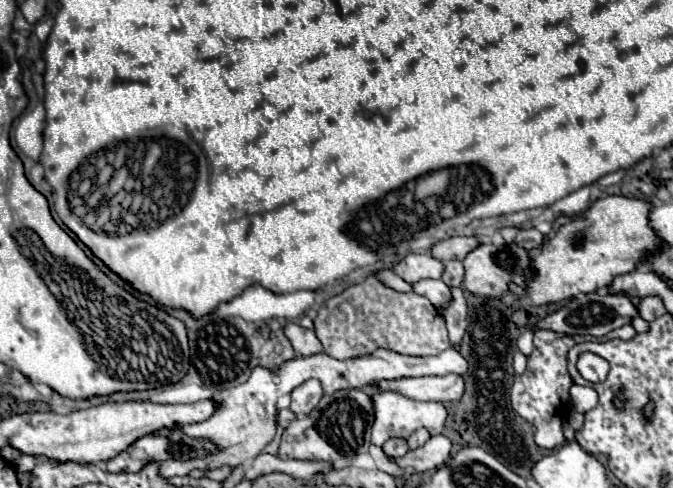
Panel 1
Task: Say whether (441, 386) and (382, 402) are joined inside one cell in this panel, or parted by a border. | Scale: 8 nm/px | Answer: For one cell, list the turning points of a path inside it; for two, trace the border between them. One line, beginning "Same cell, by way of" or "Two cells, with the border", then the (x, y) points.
Two cells, with the border (374, 390), (400, 393), (400, 395), (404, 395), (404, 397), (415, 399), (416, 401), (440, 402), (445, 404)

